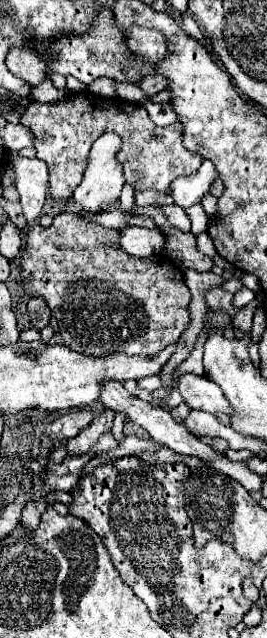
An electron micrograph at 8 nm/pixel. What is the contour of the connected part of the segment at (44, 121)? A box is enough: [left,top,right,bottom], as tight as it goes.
[21,93,203,203]

